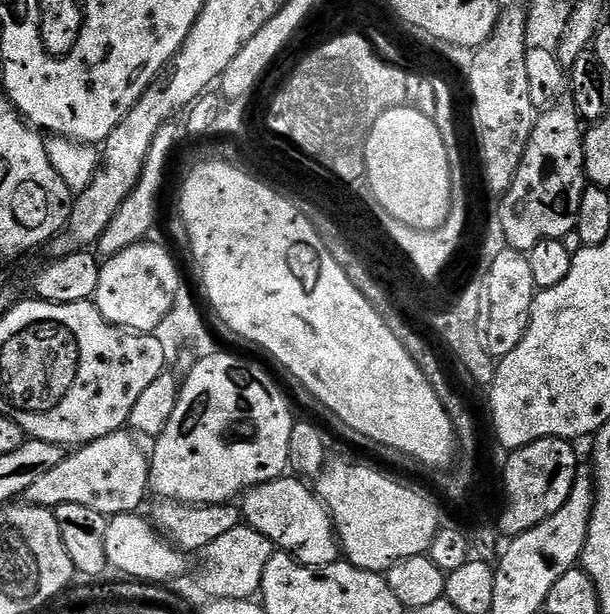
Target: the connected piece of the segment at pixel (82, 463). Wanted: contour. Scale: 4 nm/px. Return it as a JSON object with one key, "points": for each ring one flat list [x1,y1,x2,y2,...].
{"points":[[123,429,73,449,62,464,57,464,26,488,23,501,29,506,49,508,62,504,86,504,86,508,94,508,94,512,102,512,105,516,137,513,144,497,150,494,150,458,136,441,135,433]]}

